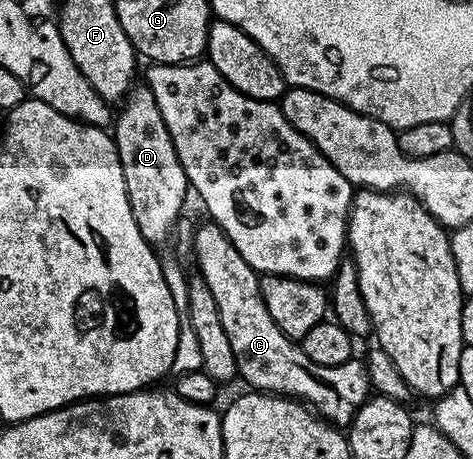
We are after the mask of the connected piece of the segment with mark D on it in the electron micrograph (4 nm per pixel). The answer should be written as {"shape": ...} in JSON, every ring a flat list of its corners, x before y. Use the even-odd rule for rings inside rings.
{"shape":[[135,84,122,98,120,108,112,121,112,136,118,148,132,219,136,219,136,227,140,227,140,235,146,241,159,243,173,231,182,213,188,194,186,172,176,155,172,135,168,135,168,123,160,115,160,103,156,103,156,95,152,95,149,85]]}

